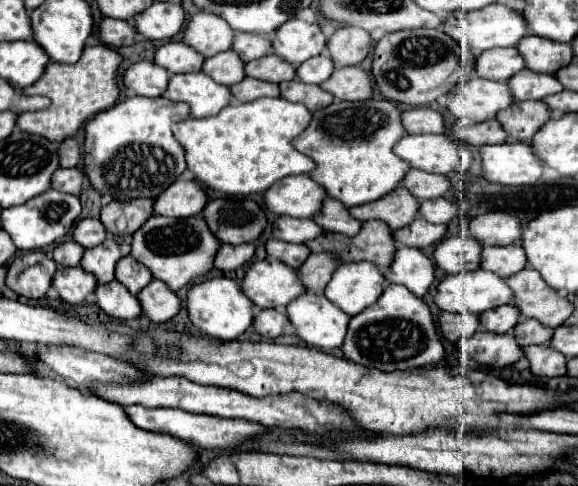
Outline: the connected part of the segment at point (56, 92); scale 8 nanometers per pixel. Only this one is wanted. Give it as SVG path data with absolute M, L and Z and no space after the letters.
M105 44L87 46L83 50L83 56L75 64L59 64L49 62L43 76L27 86L23 90L26 95L40 95L51 98L51 106L47 110L39 112L23 112L17 118L17 128L29 134L45 136L51 142L61 142L65 138L71 138L83 128L95 114L101 110L111 108L119 100L119 84L117 84L117 72L123 62L123 56L119 56L113 48Z

